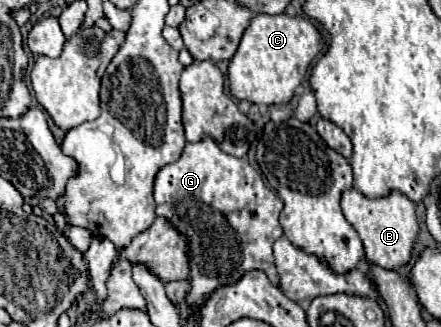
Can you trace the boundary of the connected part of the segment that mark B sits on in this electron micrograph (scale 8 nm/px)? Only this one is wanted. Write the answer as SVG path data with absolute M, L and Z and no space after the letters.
M350 188L342 192L342 212L346 220L356 228L368 262L394 270L410 260L412 246L418 236L418 220L414 214L414 202L402 196L402 192L388 192L386 196L374 200L362 196L362 192L356 188Z

